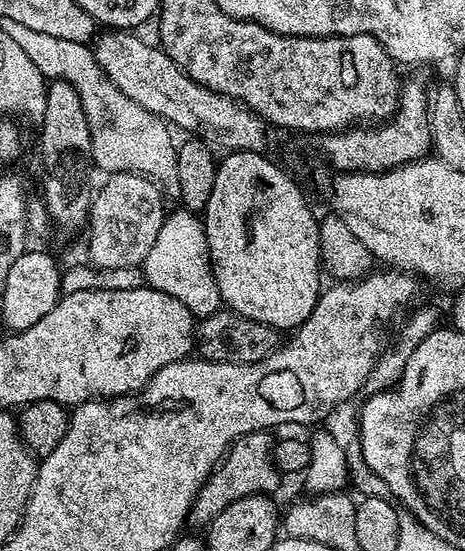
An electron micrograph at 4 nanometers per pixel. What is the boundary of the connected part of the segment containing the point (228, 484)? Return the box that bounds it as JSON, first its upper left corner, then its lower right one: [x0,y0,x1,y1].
[190,431,282,527]

